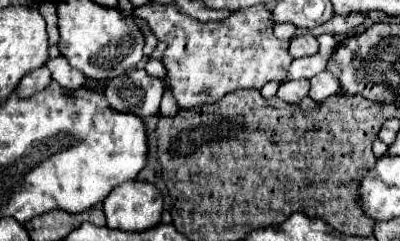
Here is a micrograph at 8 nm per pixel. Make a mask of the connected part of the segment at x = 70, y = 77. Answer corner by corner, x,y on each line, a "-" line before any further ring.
57,56
53,60
49,60
45,64
53,76
53,80
57,80
63,88
81,88
83,82
85,82
85,74
75,70
67,60
65,56

